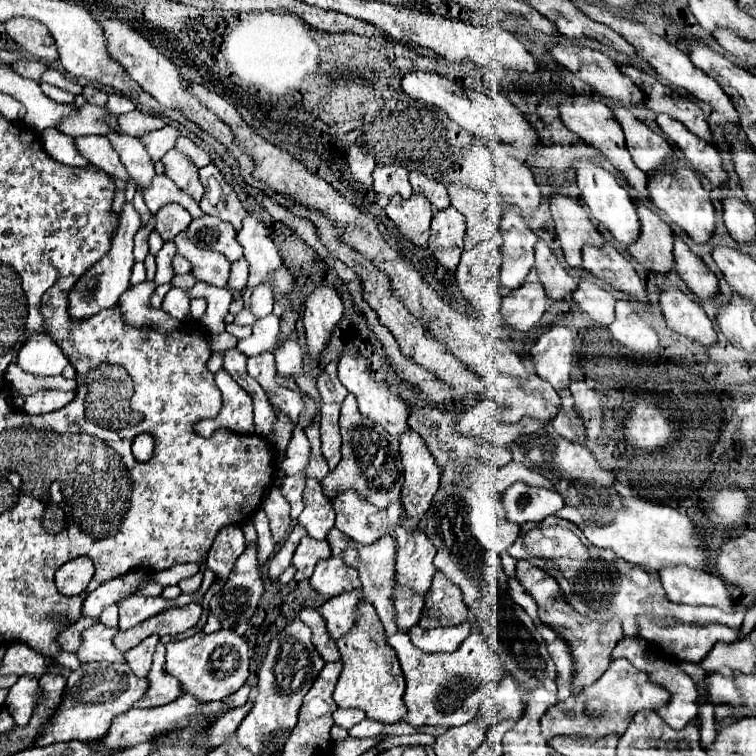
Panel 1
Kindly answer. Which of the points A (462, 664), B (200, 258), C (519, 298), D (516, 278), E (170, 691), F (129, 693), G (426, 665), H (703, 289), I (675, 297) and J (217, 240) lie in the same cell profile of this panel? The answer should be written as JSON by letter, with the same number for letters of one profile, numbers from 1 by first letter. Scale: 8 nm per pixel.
{"A":1,"B":2,"C":3,"D":4,"E":5,"F":6,"G":1,"H":7,"I":8,"J":9}

